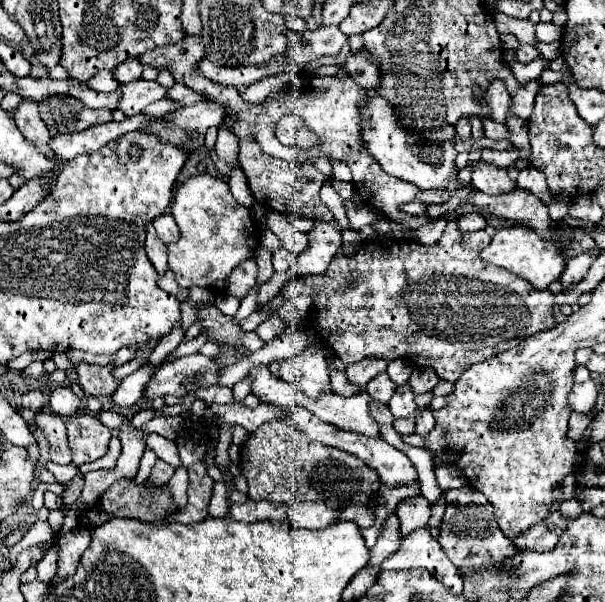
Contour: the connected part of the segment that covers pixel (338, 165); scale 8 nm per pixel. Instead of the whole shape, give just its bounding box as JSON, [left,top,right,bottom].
[331,159,352,182]

